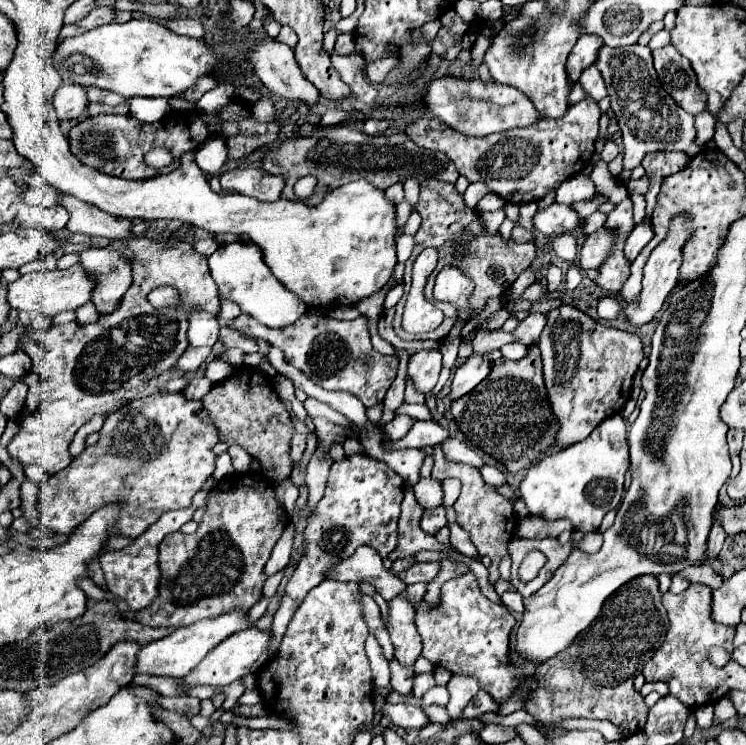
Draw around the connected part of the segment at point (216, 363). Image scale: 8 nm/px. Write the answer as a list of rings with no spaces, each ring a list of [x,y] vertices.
[[[215,359],[207,365],[205,376],[215,384],[229,377],[231,372],[232,369],[227,363],[224,363],[220,359]]]

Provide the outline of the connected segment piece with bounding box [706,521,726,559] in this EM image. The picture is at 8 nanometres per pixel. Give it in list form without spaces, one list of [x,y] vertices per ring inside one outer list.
[[[718,521],[714,523],[714,527],[712,527],[712,531],[710,531],[710,537],[708,537],[708,551],[706,551],[706,555],[708,557],[718,557],[718,553],[720,553],[720,549],[722,549],[722,543],[724,543],[724,539],[726,539],[726,535],[724,535],[724,529],[718,525]]]

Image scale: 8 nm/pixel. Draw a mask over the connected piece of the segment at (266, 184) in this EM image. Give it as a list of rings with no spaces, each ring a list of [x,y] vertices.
[[[238,167],[222,173],[220,185],[224,191],[236,191],[258,201],[276,201],[284,189],[284,179],[278,175],[268,175],[264,169]]]

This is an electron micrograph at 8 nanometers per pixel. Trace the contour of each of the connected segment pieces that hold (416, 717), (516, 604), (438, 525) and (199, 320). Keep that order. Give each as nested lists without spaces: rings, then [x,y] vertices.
[[[386,703],[382,707],[382,715],[388,715],[394,727],[404,727],[404,729],[424,729],[432,723],[422,707],[410,703],[396,703],[396,705]]]
[[[506,591],[506,593],[502,595],[502,603],[504,603],[508,609],[512,609],[512,611],[518,611],[518,613],[522,613],[522,611],[524,611],[524,605],[522,605],[522,595],[520,595],[520,593]]]
[[[436,507],[436,509],[426,509],[420,521],[420,527],[434,535],[438,529],[442,529],[446,525],[446,515],[444,515],[444,507]]]
[[[192,307],[188,311],[188,347],[212,347],[218,341],[219,328],[212,313]]]

